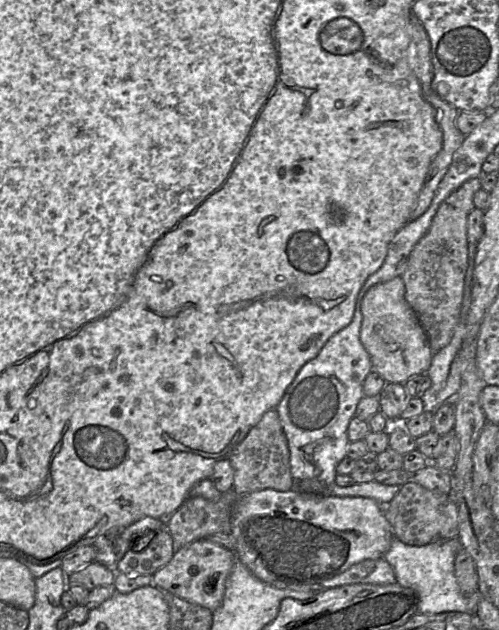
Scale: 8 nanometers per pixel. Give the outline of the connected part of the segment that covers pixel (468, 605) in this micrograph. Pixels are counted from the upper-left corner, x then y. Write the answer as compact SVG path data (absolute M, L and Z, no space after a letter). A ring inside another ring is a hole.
M398 538L392 540L385 560L394 570L396 581L403 587L414 589L419 597L418 613L438 614L444 612L465 612L476 614L479 593L464 595L455 577L455 559L463 549L459 538L431 542L424 546L407 545Z

